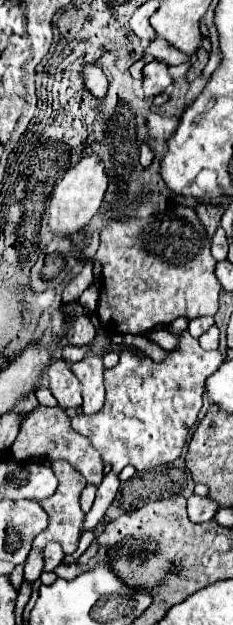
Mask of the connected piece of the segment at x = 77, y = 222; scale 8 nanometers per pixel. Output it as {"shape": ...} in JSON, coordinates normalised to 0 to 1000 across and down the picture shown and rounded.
{"shape":[[[403,246],[352,253],[318,269],[300,269],[215,317],[206,362],[215,362],[223,374],[309,378],[309,374],[352,371],[361,362],[386,355],[386,349],[421,339],[455,301],[464,301],[464,285],[446,278],[446,262]]]}

